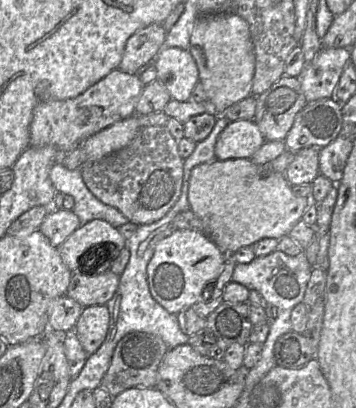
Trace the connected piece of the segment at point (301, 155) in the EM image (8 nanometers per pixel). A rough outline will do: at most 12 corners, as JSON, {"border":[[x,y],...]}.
{"border":[[320,149],[295,152],[284,174],[291,185],[312,183],[320,174]]}

